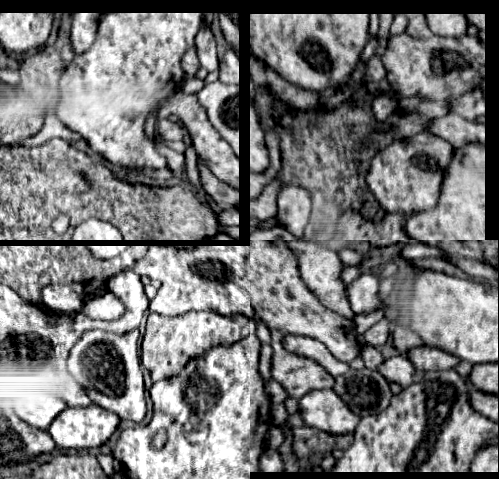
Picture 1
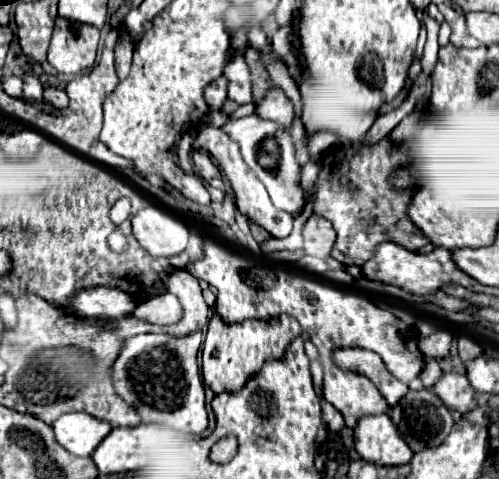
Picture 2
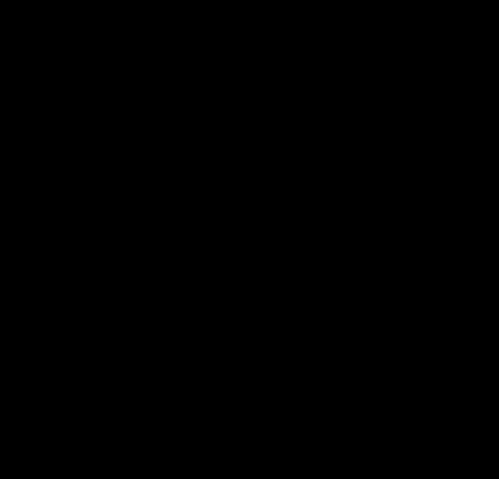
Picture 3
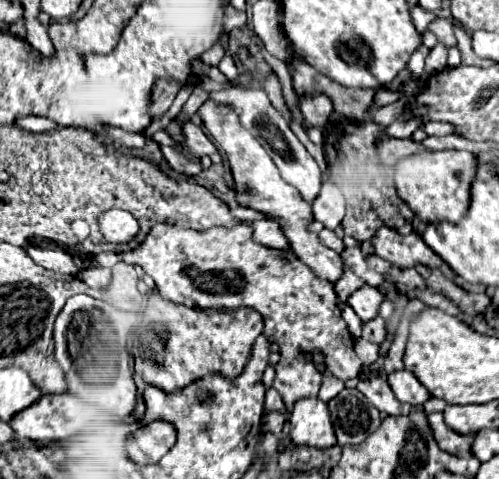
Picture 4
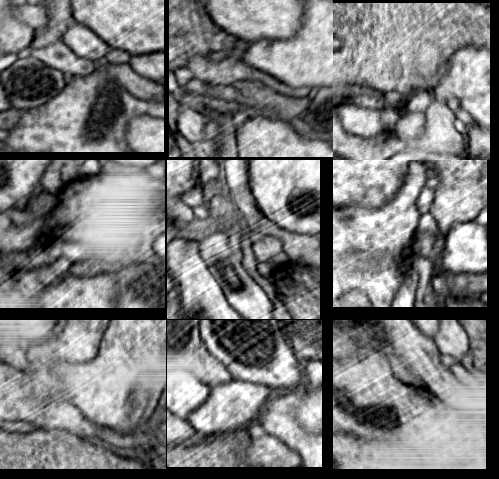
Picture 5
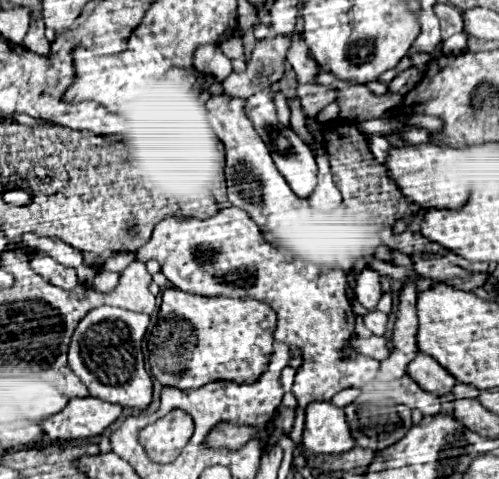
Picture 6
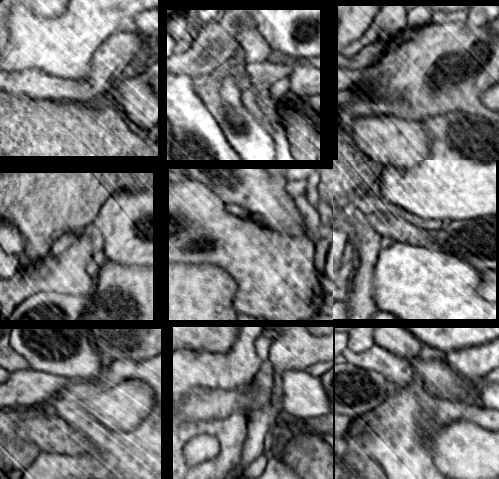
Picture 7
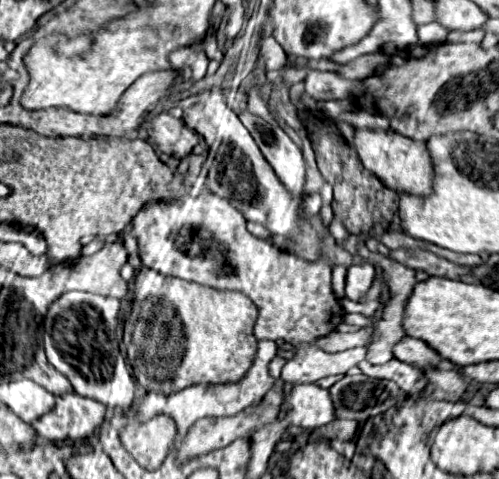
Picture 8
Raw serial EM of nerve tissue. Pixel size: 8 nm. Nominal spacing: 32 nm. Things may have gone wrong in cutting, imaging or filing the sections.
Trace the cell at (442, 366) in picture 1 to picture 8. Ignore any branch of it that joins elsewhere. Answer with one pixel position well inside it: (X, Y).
(407, 349)

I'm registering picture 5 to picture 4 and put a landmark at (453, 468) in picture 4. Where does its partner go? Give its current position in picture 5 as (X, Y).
(154, 114)

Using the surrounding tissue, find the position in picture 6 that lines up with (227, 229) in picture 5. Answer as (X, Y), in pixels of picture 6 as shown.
(273, 83)

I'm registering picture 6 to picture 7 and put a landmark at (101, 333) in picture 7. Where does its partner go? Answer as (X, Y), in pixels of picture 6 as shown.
(155, 358)

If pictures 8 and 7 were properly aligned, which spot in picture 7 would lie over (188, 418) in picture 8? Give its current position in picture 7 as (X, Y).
(178, 383)

